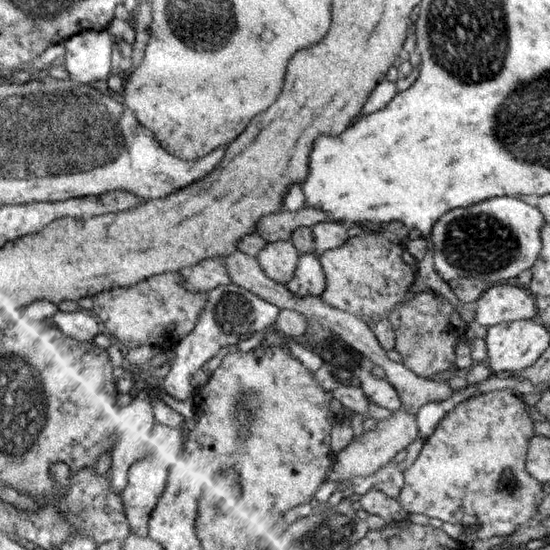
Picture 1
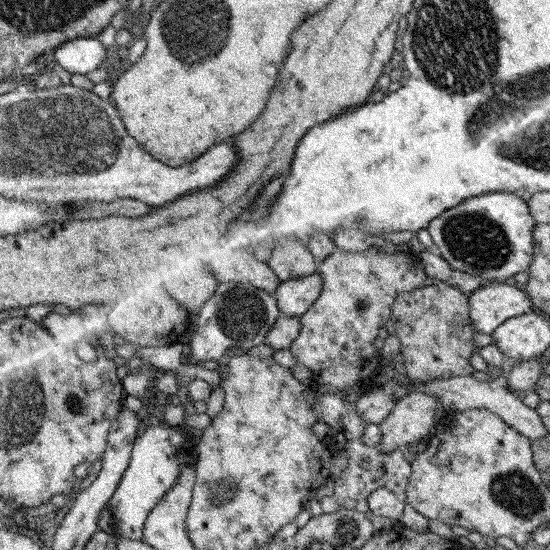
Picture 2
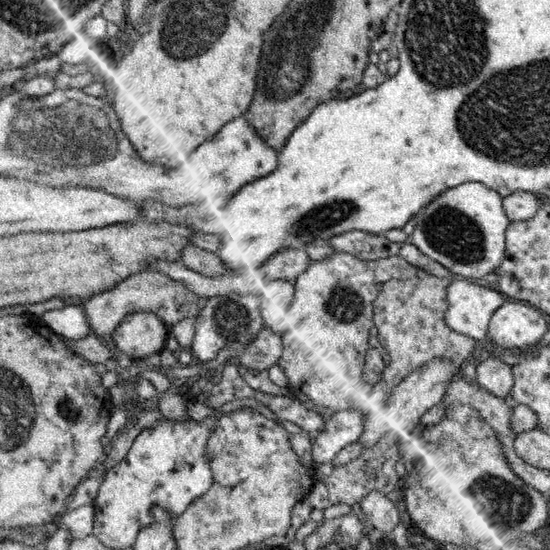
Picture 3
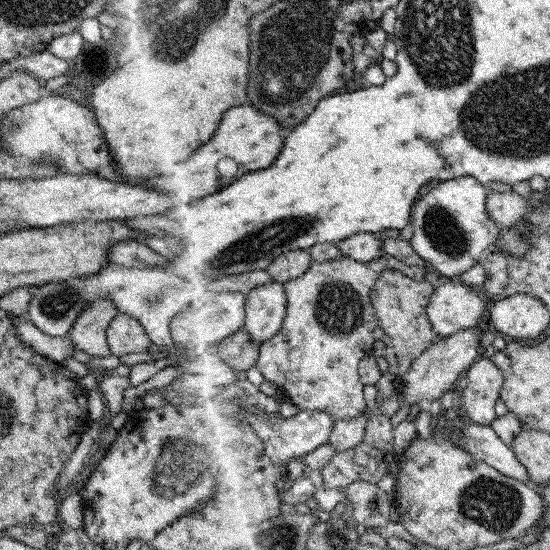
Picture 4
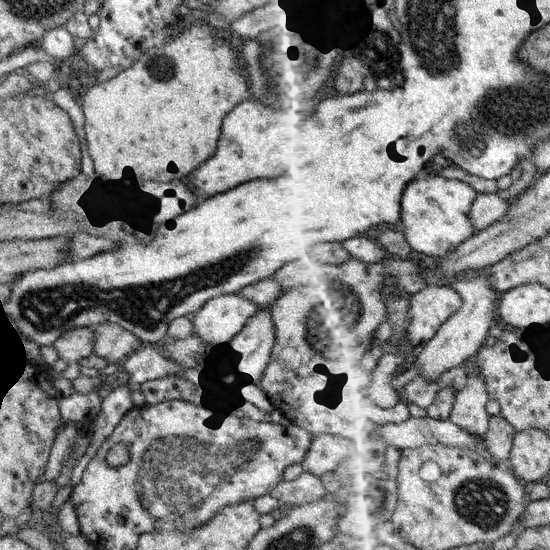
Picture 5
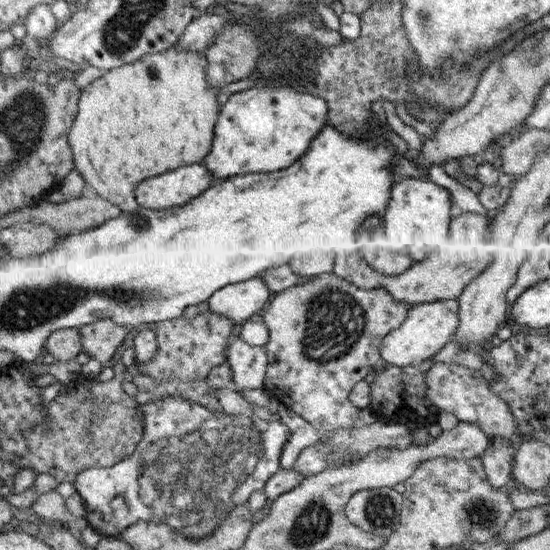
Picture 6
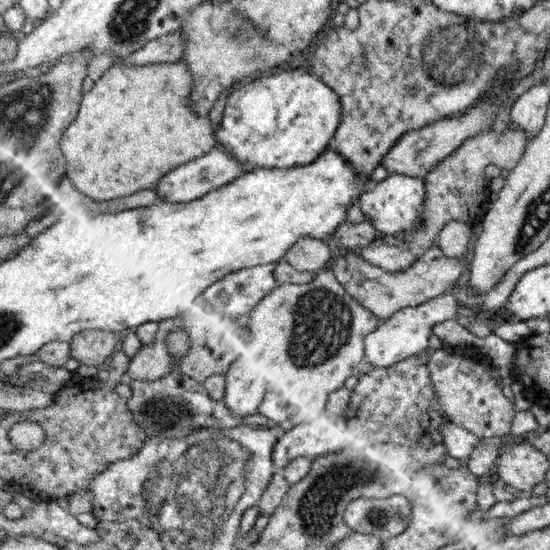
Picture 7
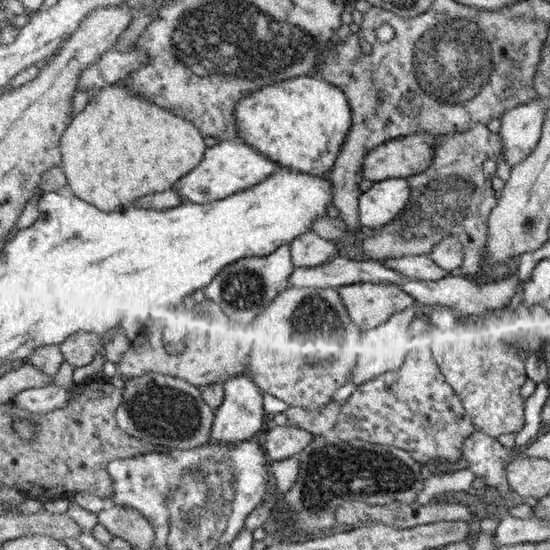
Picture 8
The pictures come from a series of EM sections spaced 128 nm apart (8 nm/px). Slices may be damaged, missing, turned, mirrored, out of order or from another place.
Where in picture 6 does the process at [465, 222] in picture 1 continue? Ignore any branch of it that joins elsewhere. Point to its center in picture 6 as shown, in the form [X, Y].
[420, 218]

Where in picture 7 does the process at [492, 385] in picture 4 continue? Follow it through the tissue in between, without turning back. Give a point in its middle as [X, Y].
[310, 523]

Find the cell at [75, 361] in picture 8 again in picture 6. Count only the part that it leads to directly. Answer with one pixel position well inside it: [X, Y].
[101, 340]

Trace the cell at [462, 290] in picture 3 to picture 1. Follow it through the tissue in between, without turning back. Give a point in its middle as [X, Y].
[502, 303]

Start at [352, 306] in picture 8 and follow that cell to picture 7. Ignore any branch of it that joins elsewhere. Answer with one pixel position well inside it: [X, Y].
[385, 293]

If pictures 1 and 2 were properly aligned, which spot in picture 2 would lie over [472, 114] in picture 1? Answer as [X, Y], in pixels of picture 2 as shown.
[471, 121]

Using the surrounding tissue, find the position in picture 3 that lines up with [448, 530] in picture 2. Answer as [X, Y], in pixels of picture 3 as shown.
[447, 537]

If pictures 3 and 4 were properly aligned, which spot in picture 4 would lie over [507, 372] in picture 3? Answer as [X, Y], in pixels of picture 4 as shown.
[510, 372]

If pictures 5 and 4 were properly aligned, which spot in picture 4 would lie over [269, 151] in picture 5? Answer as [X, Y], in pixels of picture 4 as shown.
[266, 140]

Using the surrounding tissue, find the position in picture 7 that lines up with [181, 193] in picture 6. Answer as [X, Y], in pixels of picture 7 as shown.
[182, 190]

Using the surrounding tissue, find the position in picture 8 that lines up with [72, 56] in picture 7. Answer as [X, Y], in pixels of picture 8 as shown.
[72, 59]

